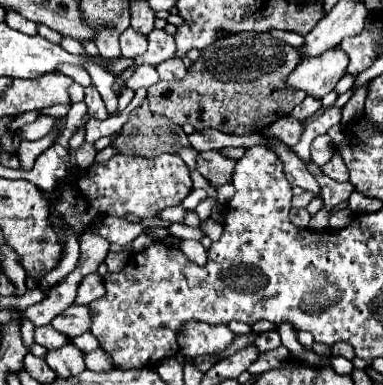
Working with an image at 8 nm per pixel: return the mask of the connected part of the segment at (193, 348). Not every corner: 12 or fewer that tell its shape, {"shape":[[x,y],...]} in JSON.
{"shape":[[187,323],[185,357],[219,355],[235,341],[227,325]]}

